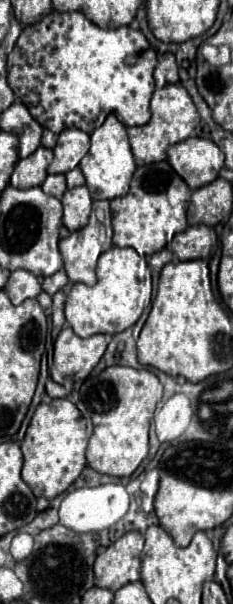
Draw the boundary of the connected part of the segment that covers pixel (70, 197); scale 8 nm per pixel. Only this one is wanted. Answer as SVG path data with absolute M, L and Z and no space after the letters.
M88 187L68 189L62 197L62 205L64 205L62 223L66 225L68 231L78 231L88 223L92 211L92 197L88 193Z

